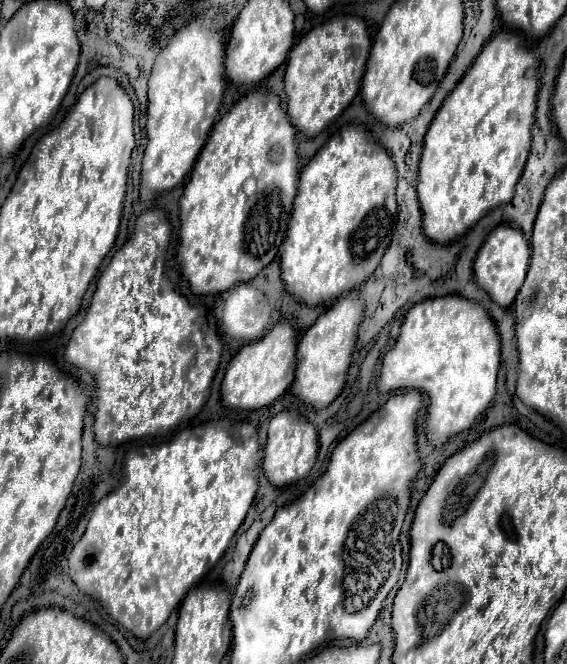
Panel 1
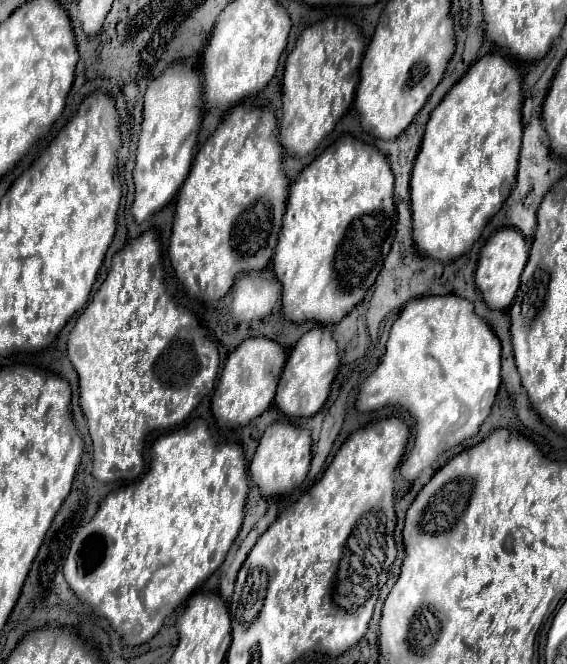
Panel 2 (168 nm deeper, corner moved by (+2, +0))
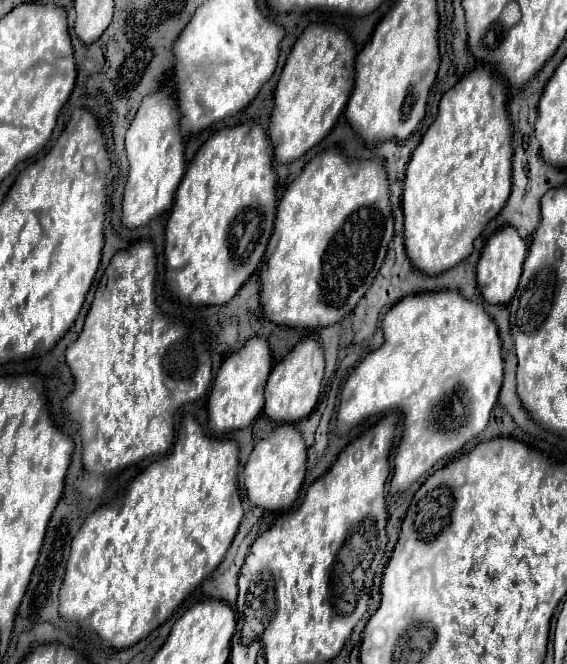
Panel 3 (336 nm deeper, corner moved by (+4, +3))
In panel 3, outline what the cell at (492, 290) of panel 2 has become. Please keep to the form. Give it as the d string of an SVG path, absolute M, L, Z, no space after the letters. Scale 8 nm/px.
M506 226L502 230L498 230L494 236L490 236L490 240L486 242L482 256L478 260L478 266L476 266L476 280L478 280L480 292L486 302L506 304L512 300L512 296L518 288L518 280L522 274L522 264L524 264L526 252L528 252L526 242L518 236L516 228L512 228L512 226Z

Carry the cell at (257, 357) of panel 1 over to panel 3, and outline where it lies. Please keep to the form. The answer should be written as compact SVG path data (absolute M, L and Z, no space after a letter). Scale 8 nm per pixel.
M250 338L238 352L230 354L216 378L208 396L208 426L214 432L230 432L246 428L264 408L264 386L272 370L272 356L264 338Z

